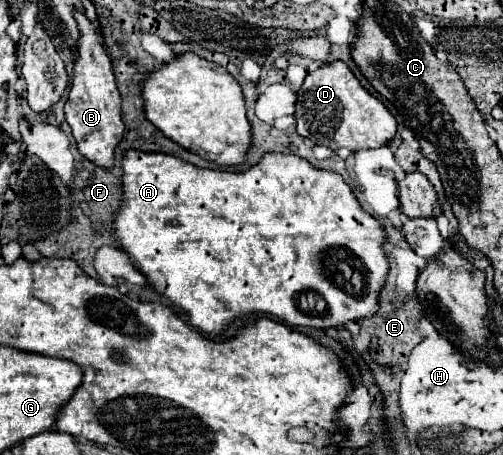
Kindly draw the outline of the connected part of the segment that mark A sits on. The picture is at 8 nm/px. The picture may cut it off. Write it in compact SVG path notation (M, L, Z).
M129 151L123 157L123 193L125 193L125 205L119 209L113 223L115 239L121 243L121 249L135 261L137 269L147 277L149 285L157 293L165 295L169 301L177 303L183 309L183 313L187 313L189 323L205 333L221 335L235 319L249 315L273 315L279 321L293 327L337 329L347 321L361 321L365 317L373 317L379 311L379 295L389 275L389 259L387 253L383 251L387 233L383 225L359 205L351 187L343 181L339 173L315 169L303 157L283 155L283 153L267 153L263 161L259 161L255 167L237 173L237 171L201 169L163 153Z

